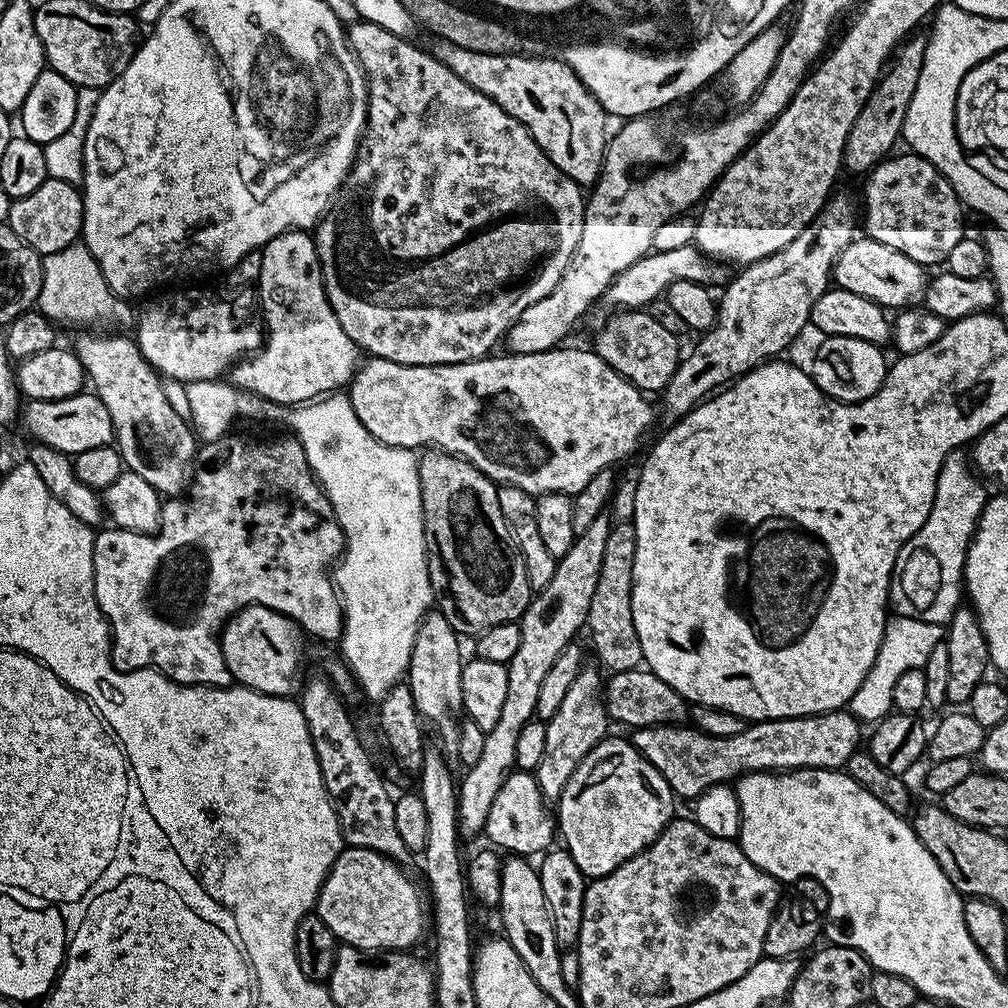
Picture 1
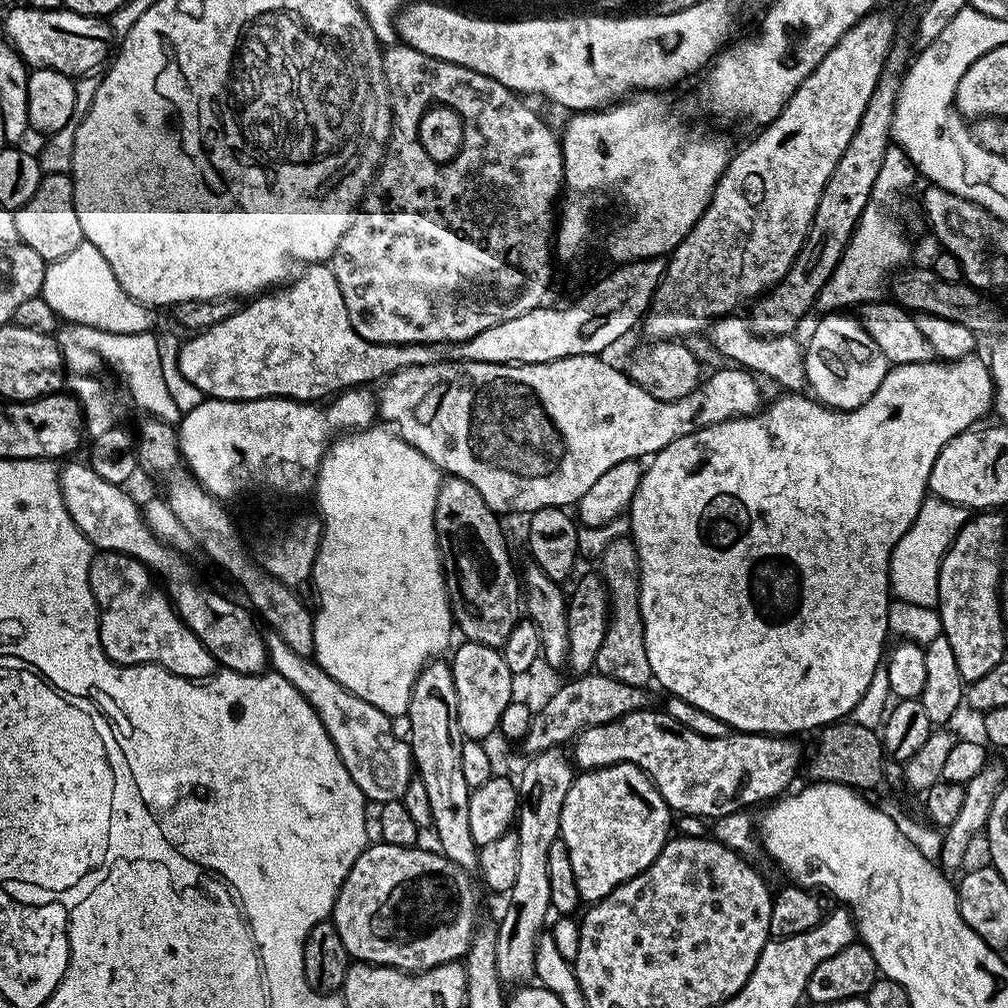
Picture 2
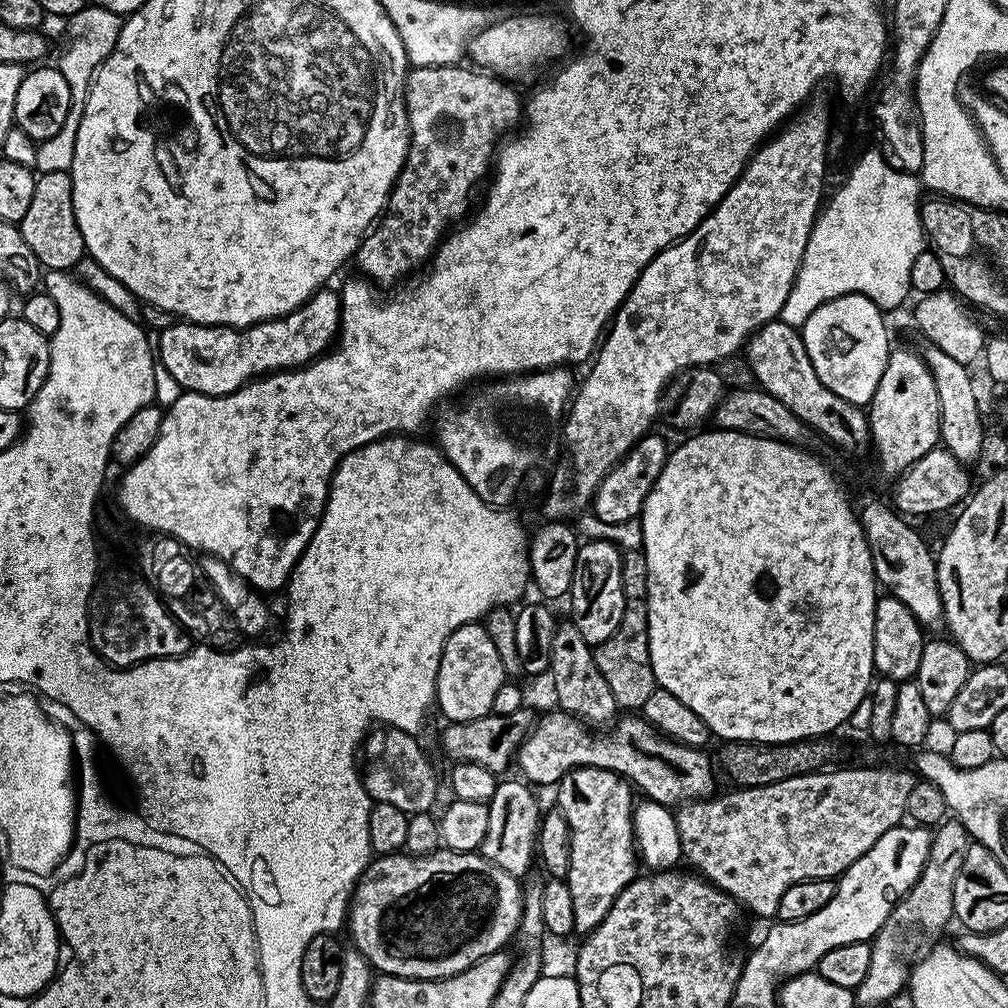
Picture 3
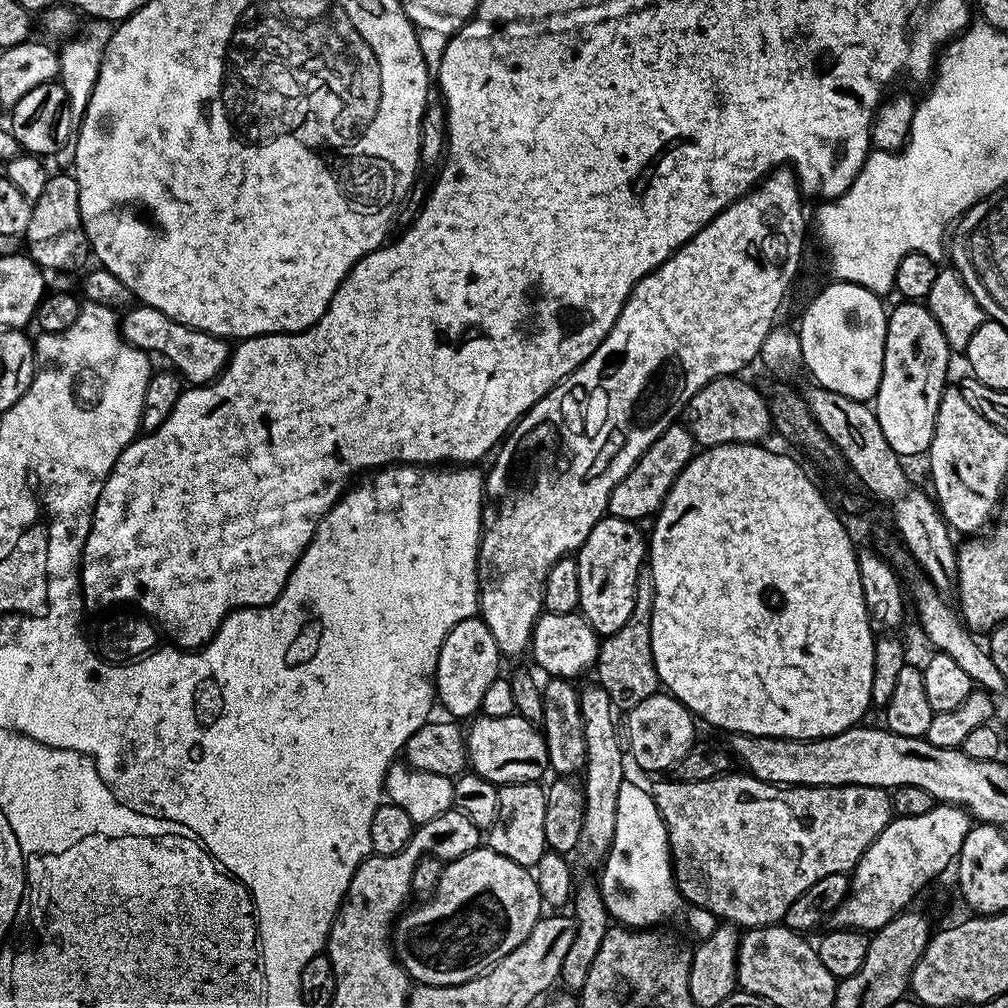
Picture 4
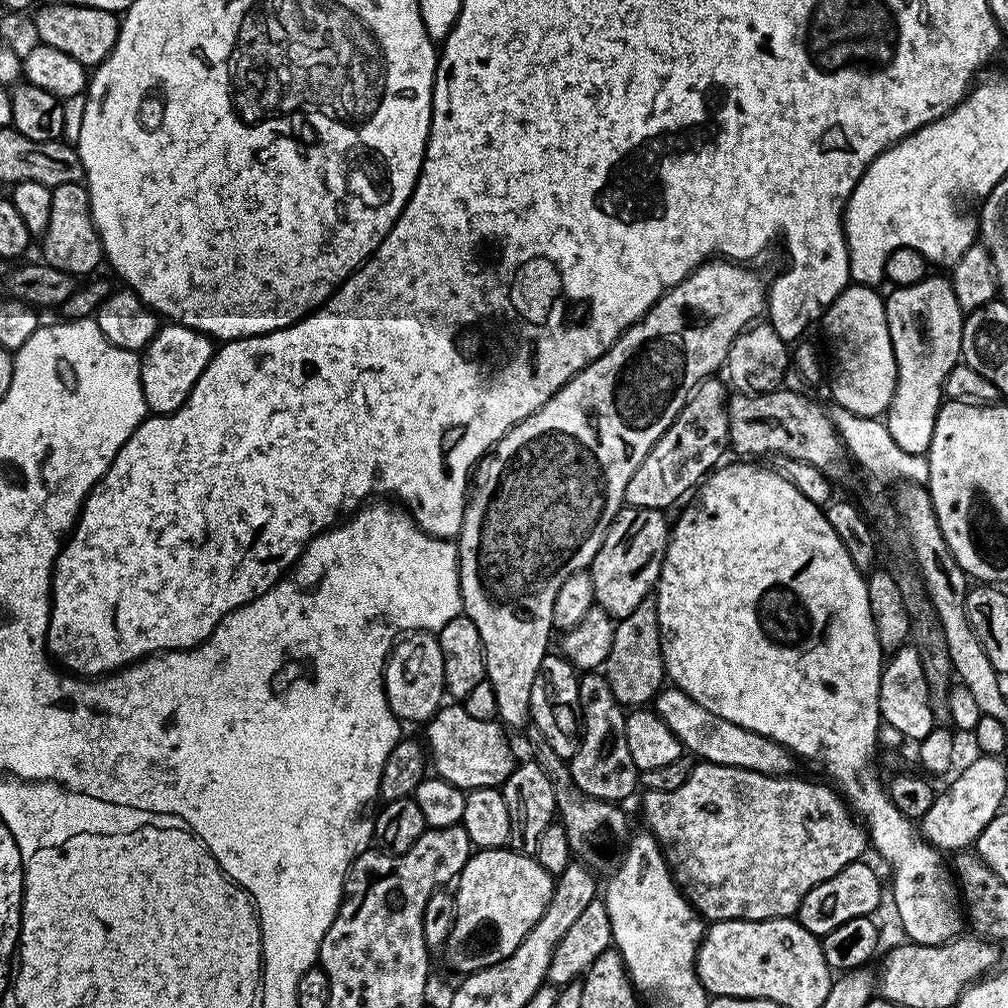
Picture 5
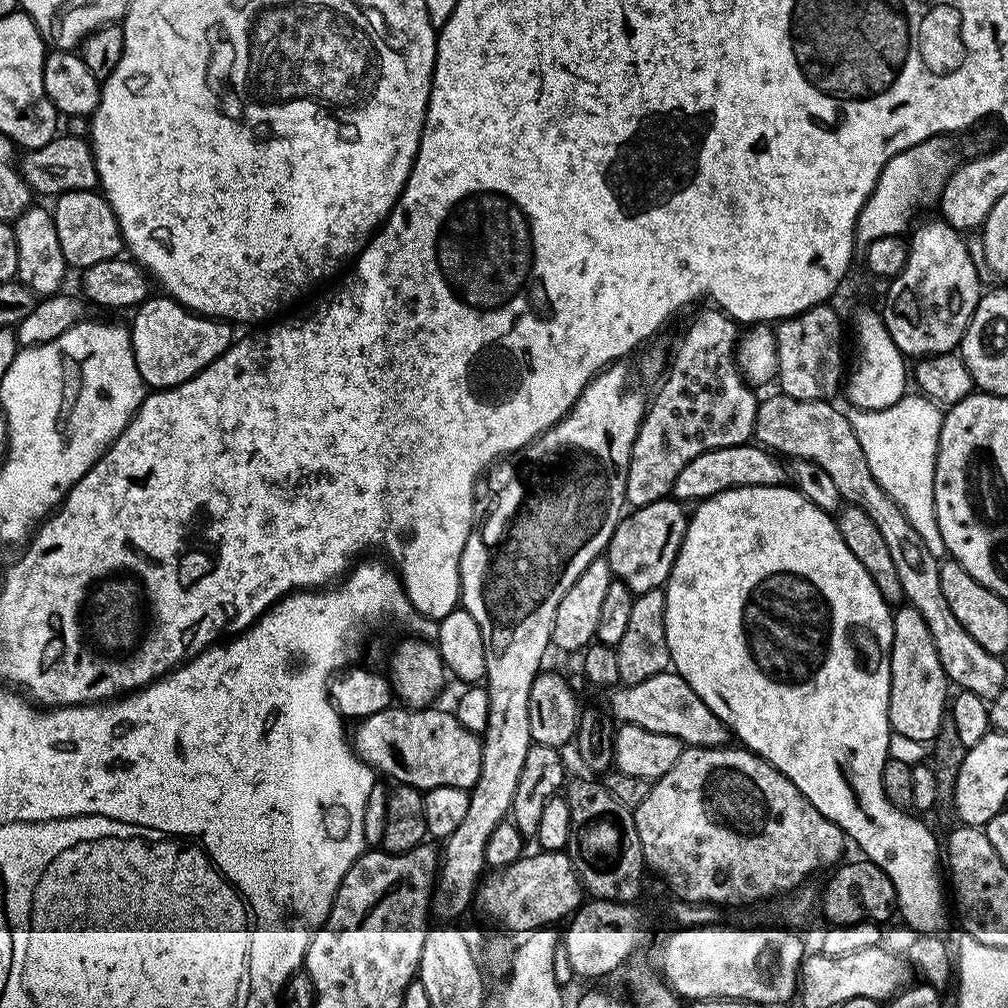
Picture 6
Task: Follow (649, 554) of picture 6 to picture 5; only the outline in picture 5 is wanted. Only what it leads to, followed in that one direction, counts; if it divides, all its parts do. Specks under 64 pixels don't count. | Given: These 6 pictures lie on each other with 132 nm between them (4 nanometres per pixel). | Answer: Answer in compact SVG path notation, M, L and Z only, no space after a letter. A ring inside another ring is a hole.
M621 508L590 565L596 604L619 622L634 614L638 602L653 595L668 549L670 520L659 508Z

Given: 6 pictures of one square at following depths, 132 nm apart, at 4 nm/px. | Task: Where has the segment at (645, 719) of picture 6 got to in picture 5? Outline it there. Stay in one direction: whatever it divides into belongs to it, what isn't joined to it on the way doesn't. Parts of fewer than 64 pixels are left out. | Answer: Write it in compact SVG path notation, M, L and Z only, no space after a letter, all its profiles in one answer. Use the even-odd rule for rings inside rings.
M665 687L654 701L654 711L660 715L662 722L666 722L666 726L670 726L670 730L678 738L681 749L687 750L693 757L699 758L701 761L718 766L754 770L758 774L767 776L793 775L794 757L787 748L783 748L778 742L774 742L754 730L746 730L746 726L726 722L726 718L706 710L706 706L702 706L697 700L690 698L680 688Z

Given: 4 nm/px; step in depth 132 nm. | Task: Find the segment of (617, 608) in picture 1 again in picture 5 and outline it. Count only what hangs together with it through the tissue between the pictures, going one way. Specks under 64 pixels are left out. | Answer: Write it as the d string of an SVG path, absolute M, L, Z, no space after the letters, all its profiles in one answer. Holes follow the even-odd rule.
M655 595L647 596L645 600L638 602L634 614L617 623L614 646L610 646L610 658L606 658L602 674L614 690L614 698L625 706L651 705L665 687L664 651L660 641Z

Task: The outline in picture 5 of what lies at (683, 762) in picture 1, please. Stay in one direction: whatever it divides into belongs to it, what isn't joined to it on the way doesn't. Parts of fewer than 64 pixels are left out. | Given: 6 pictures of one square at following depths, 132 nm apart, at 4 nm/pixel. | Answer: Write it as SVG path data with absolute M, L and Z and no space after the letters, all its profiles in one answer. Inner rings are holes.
M452 702L441 707L427 722L426 729L426 752L431 767L432 764L436 767L435 775L439 779L450 782L455 788L495 788L503 785L506 777L517 766L518 757L512 753L512 748L504 737L505 729L496 722L470 718L470 714L466 714L459 703Z

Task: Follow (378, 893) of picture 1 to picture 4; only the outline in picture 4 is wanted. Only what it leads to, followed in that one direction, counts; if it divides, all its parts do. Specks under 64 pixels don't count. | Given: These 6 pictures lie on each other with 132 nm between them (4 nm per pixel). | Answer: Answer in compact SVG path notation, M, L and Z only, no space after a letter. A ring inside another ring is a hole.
M487 846L475 848L457 860L447 861L435 896L415 906L417 908L409 907L397 919L390 939L397 962L416 984L461 984L475 976L483 976L528 937L542 915L535 875L529 869L518 866L518 862L502 858L502 854Z

